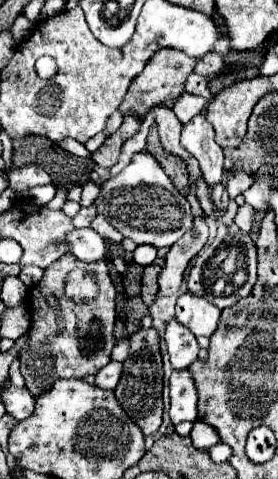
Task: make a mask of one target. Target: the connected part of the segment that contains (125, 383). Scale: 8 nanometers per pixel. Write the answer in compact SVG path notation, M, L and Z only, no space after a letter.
M140 327L130 335L130 351L124 361L124 371L118 387L114 389L118 403L126 411L126 415L142 429L144 435L152 435L158 431L162 423L162 355L160 355L160 335L154 327Z

